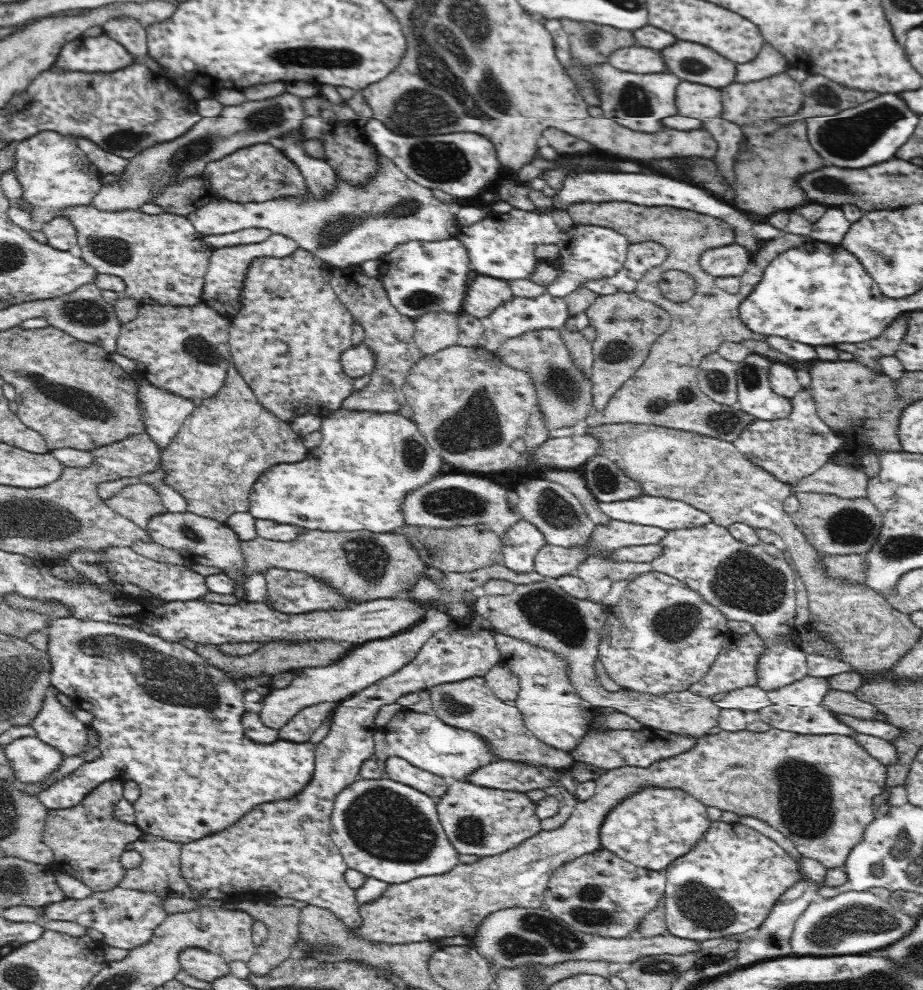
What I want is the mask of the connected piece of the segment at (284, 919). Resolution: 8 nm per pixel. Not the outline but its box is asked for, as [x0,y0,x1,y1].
[226,900,300,974]

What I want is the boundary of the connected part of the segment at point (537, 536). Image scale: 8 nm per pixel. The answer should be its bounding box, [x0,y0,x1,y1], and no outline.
[501,519,547,574]

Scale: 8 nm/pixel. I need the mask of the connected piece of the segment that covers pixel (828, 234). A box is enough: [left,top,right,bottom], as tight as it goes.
[809,206,851,245]

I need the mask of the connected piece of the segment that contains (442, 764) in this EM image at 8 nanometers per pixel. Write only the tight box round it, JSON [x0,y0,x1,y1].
[382,709,500,782]

